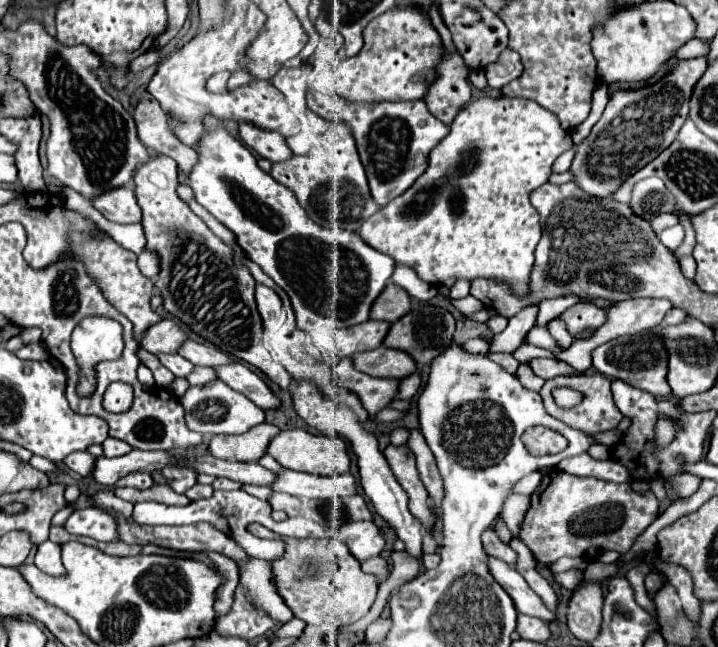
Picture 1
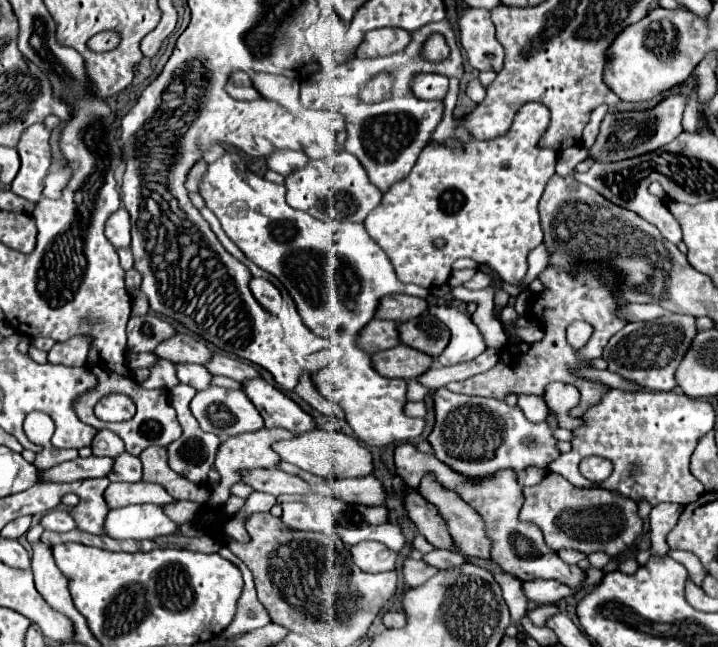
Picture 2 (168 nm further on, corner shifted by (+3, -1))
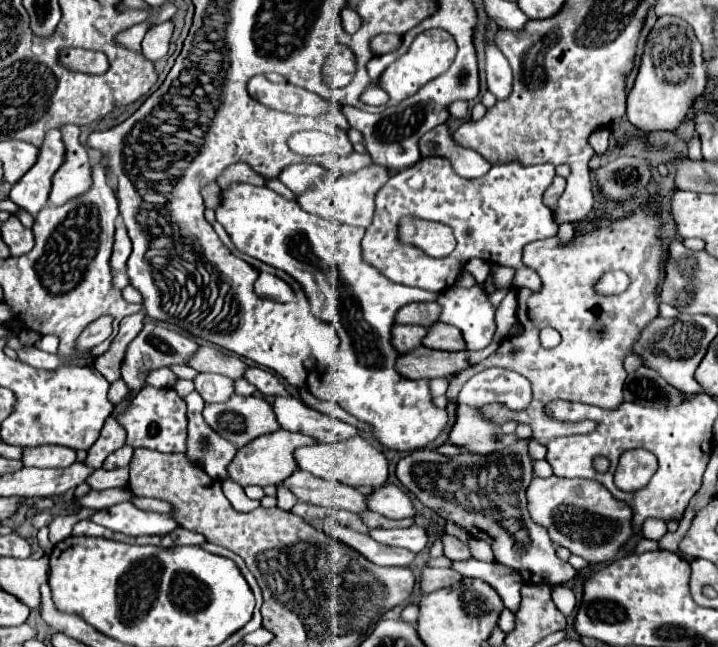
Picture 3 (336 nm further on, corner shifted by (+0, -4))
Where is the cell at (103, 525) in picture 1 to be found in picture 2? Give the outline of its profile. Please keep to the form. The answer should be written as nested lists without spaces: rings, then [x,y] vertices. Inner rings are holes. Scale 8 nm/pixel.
[[[52,510],[48,512],[42,522],[40,522],[46,530],[52,530],[52,532],[70,532],[76,528],[76,522],[74,518],[70,516],[70,512],[66,510]]]

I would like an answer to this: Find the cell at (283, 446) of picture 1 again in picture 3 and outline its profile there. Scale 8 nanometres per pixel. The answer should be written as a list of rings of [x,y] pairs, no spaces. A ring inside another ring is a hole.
[[[353,437],[341,443],[317,443],[311,447],[299,447],[295,451],[295,459],[303,471],[309,471],[315,477],[339,481],[351,487],[361,487],[361,485],[381,487],[389,475],[389,463],[385,455],[363,437]]]

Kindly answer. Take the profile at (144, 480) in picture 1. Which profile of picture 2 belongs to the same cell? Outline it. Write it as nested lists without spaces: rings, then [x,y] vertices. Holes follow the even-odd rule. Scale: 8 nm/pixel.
[[[124,452],[116,458],[112,472],[108,474],[110,482],[138,482],[142,480],[142,462],[140,458]]]

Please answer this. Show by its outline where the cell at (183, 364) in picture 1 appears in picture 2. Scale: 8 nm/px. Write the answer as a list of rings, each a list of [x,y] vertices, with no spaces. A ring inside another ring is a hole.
[[[176,364],[176,376],[182,384],[190,384],[196,390],[208,388],[212,378],[204,366],[178,366],[178,364]]]

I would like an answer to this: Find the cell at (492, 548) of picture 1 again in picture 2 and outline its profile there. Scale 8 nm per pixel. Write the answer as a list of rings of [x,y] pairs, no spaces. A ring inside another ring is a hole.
[[[428,474],[420,482],[420,494],[438,508],[438,514],[448,524],[448,532],[454,542],[458,542],[466,556],[480,556],[482,560],[490,560],[490,538],[486,538],[486,526],[482,516],[462,502],[454,490],[446,490],[440,482],[434,482],[434,474]]]

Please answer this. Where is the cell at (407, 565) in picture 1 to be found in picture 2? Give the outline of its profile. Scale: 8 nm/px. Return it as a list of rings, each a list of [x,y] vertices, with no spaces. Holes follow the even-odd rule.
[[[406,558],[406,560],[404,560],[404,568],[402,568],[404,582],[406,582],[408,586],[424,584],[426,578],[432,578],[436,572],[438,572],[438,568],[426,564],[424,560],[412,560],[412,558]]]

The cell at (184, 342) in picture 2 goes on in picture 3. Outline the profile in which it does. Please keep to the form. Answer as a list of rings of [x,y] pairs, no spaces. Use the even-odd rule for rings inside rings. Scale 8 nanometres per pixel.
[[[201,347],[193,359],[189,361],[189,365],[197,371],[209,371],[209,373],[219,373],[225,375],[229,379],[243,379],[243,373],[247,369],[247,363],[243,359],[239,359],[233,353],[227,353],[219,347]]]

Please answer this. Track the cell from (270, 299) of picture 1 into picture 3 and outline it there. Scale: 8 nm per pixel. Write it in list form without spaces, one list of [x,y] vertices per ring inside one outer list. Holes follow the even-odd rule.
[[[261,273],[259,275],[259,279],[255,281],[255,293],[259,297],[267,297],[267,299],[281,301],[281,303],[287,303],[287,301],[295,299],[293,289],[273,273]]]

